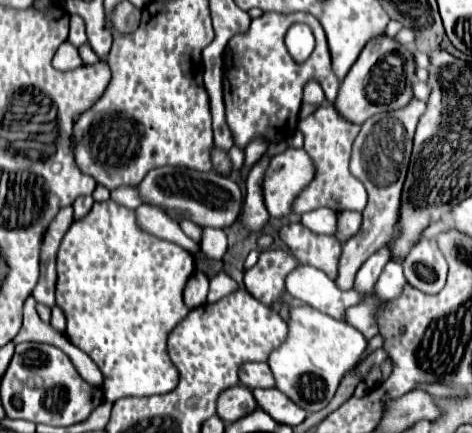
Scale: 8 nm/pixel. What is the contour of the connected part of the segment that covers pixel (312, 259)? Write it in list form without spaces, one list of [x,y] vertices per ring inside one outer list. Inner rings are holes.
[[[298,221],[284,225],[280,237],[300,265],[312,265],[324,271],[330,279],[336,279],[342,245],[334,235],[316,235]]]

